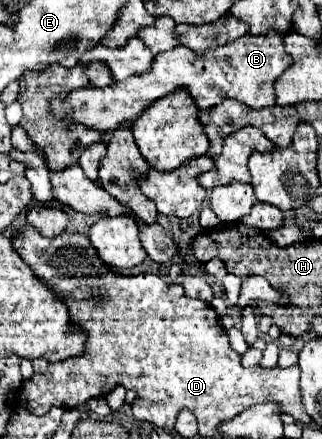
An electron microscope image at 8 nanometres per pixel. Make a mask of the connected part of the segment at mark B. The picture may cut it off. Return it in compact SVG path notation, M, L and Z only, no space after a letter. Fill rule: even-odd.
M270 29L266 35L244 35L224 47L216 47L204 53L194 53L188 47L176 47L160 53L154 59L154 71L150 75L136 75L124 81L116 81L104 89L74 91L70 99L56 99L54 113L70 115L78 123L110 131L126 119L134 119L142 113L142 103L154 103L176 89L186 89L200 109L210 109L222 99L236 99L252 109L264 109L276 105L274 81L292 65L290 55L284 51L284 33Z

